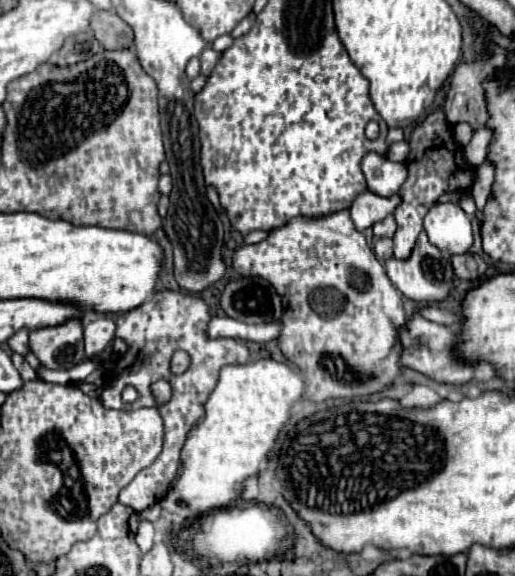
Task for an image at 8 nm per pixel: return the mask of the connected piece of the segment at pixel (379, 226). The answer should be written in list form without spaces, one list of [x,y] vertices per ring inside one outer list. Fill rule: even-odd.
[[[390,214],[390,216],[386,216],[384,220],[376,222],[372,228],[374,228],[374,236],[376,236],[376,238],[380,238],[380,236],[394,236],[394,232],[396,232],[396,220],[394,220],[394,216]]]

